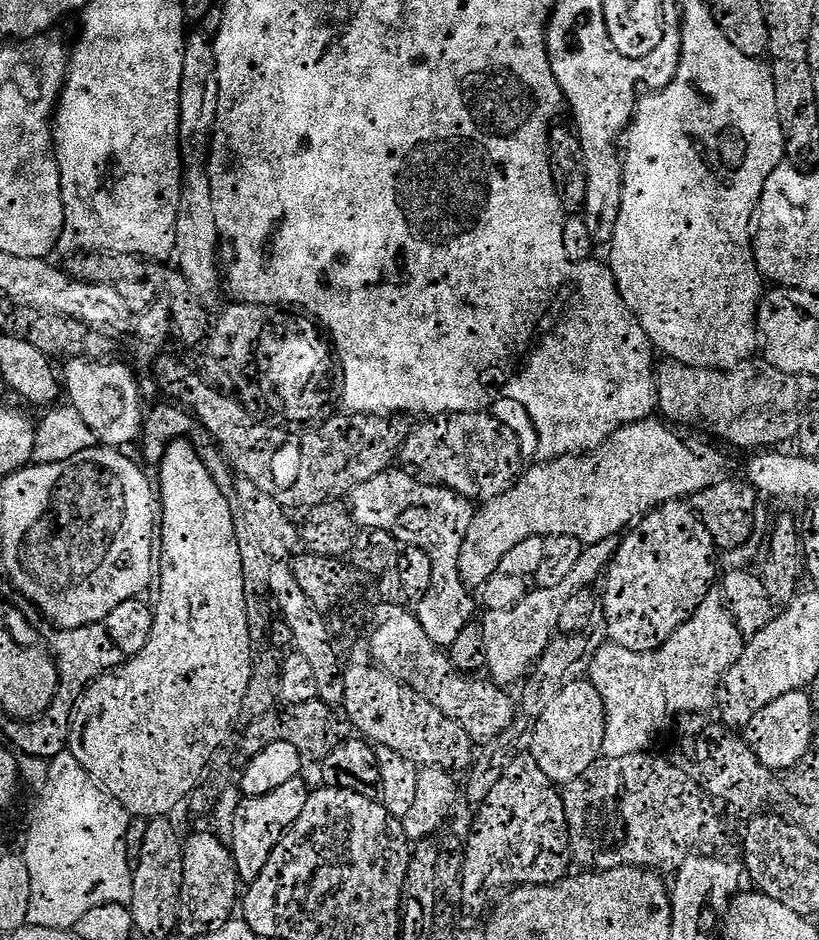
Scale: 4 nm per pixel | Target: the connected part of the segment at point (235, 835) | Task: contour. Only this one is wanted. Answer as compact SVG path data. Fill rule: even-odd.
M296 777L267 796L261 797L258 801L243 805L236 812L230 826L230 831L232 831L230 847L236 864L237 877L241 881L244 880L244 883L251 884L257 880L278 841L288 831L286 828L288 822L298 820L302 816L302 811L306 808L306 802L310 795L309 788L307 789L302 781L301 777Z

